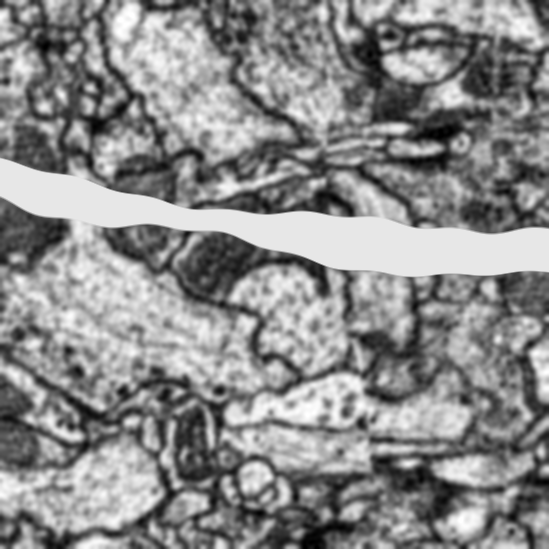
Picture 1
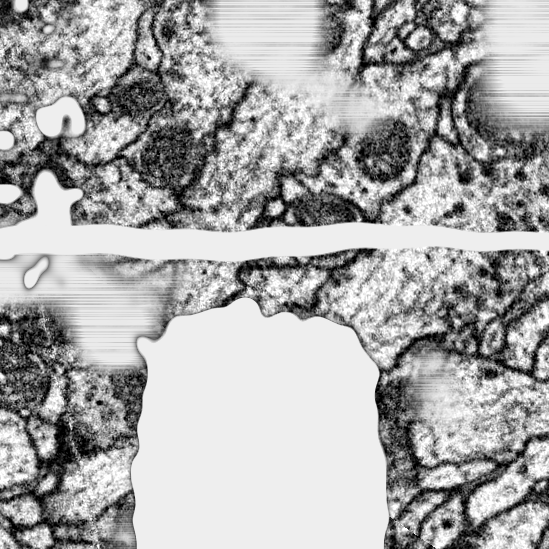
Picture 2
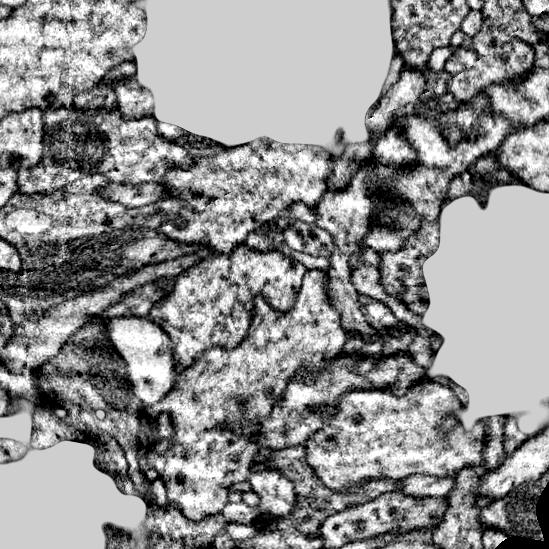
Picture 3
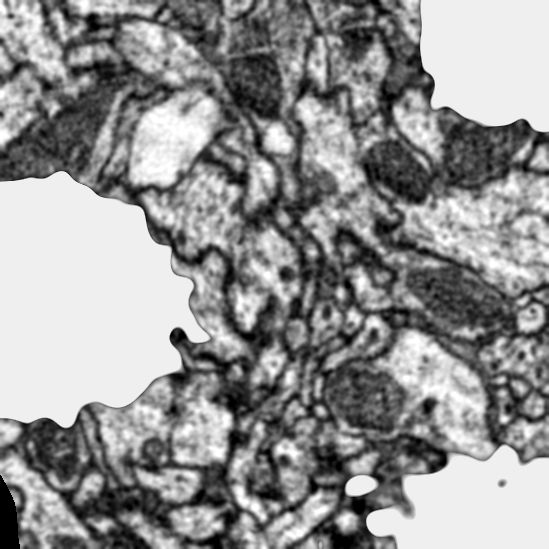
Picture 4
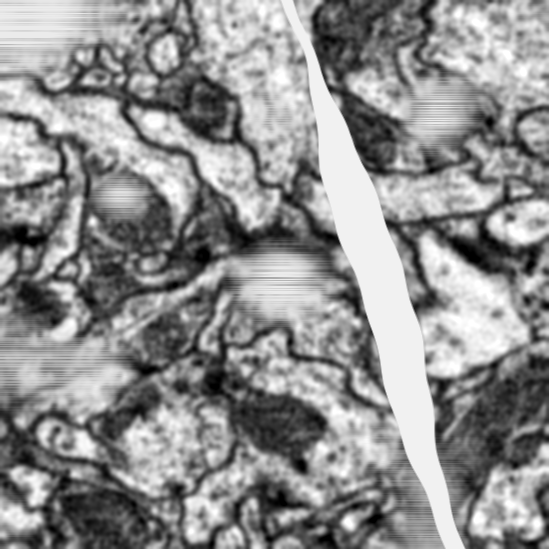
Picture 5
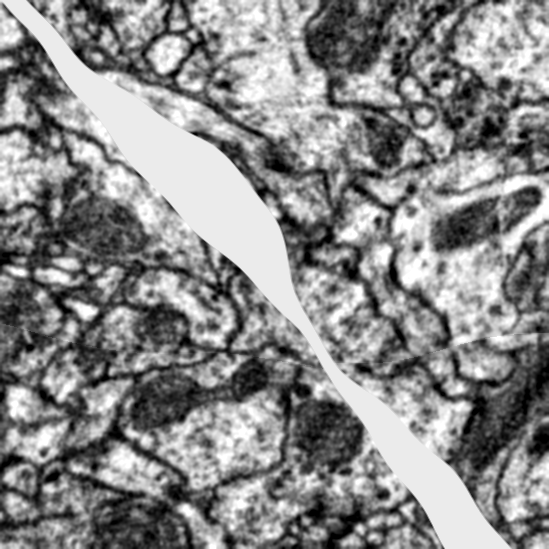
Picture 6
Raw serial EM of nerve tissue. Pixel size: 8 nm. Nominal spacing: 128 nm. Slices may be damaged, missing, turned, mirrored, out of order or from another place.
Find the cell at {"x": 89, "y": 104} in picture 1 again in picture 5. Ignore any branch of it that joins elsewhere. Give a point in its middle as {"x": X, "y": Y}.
{"x": 96, "y": 79}

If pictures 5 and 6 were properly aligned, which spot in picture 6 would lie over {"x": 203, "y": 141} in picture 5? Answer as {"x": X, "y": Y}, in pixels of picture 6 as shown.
{"x": 216, "y": 121}

